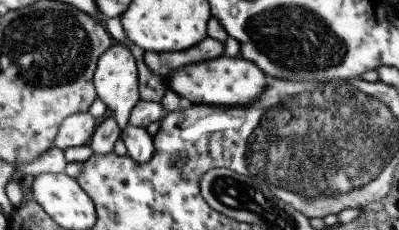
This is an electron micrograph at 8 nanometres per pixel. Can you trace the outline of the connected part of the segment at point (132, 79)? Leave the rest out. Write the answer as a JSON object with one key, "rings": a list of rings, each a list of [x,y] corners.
{"rings":[[[115,43],[111,49],[100,56],[95,71],[95,86],[99,99],[108,107],[108,114],[114,116],[123,131],[129,125],[132,112],[141,100],[139,67],[136,67],[136,57],[126,45]]]}

